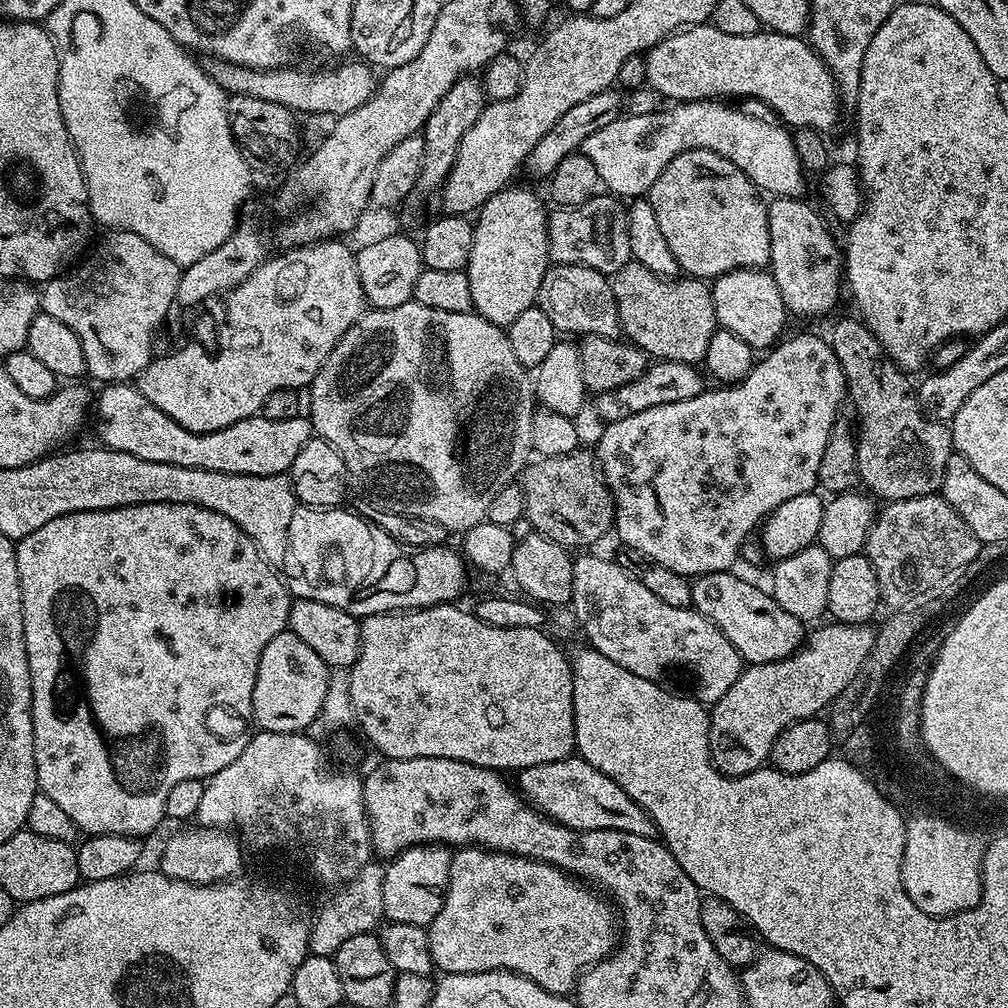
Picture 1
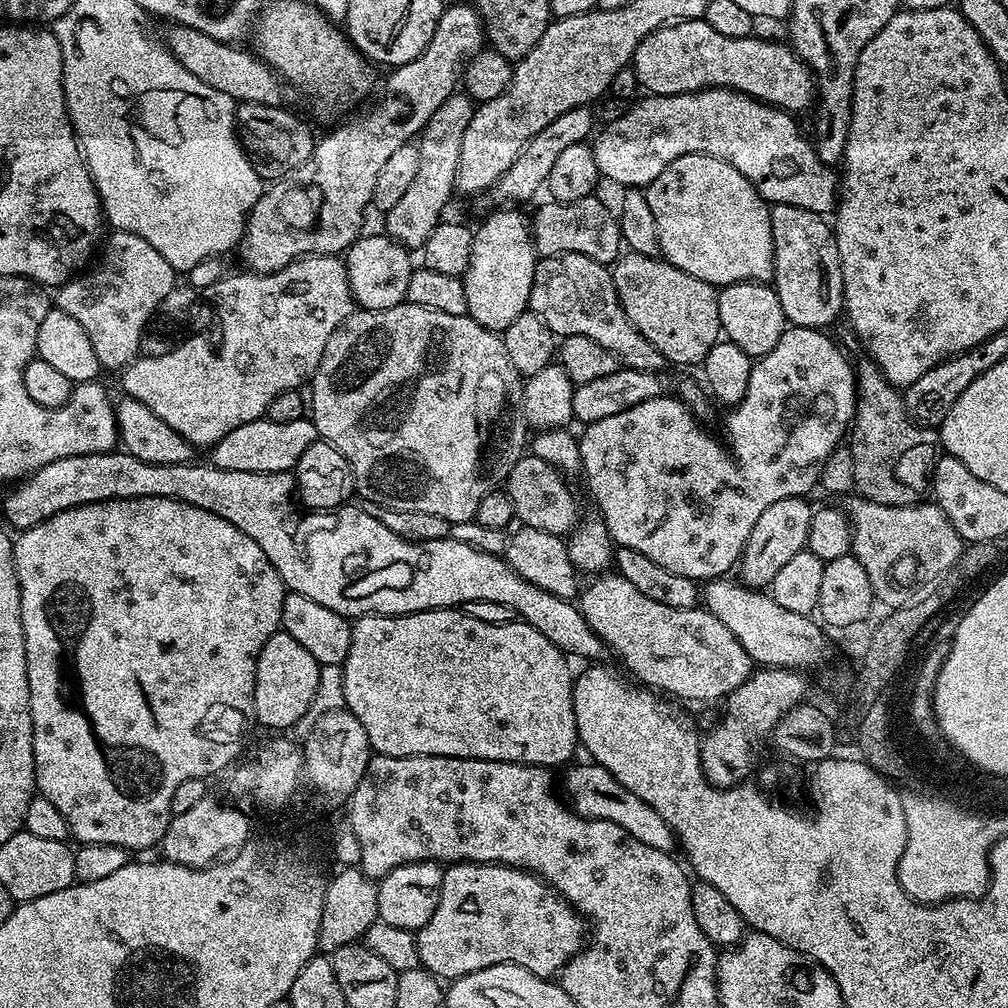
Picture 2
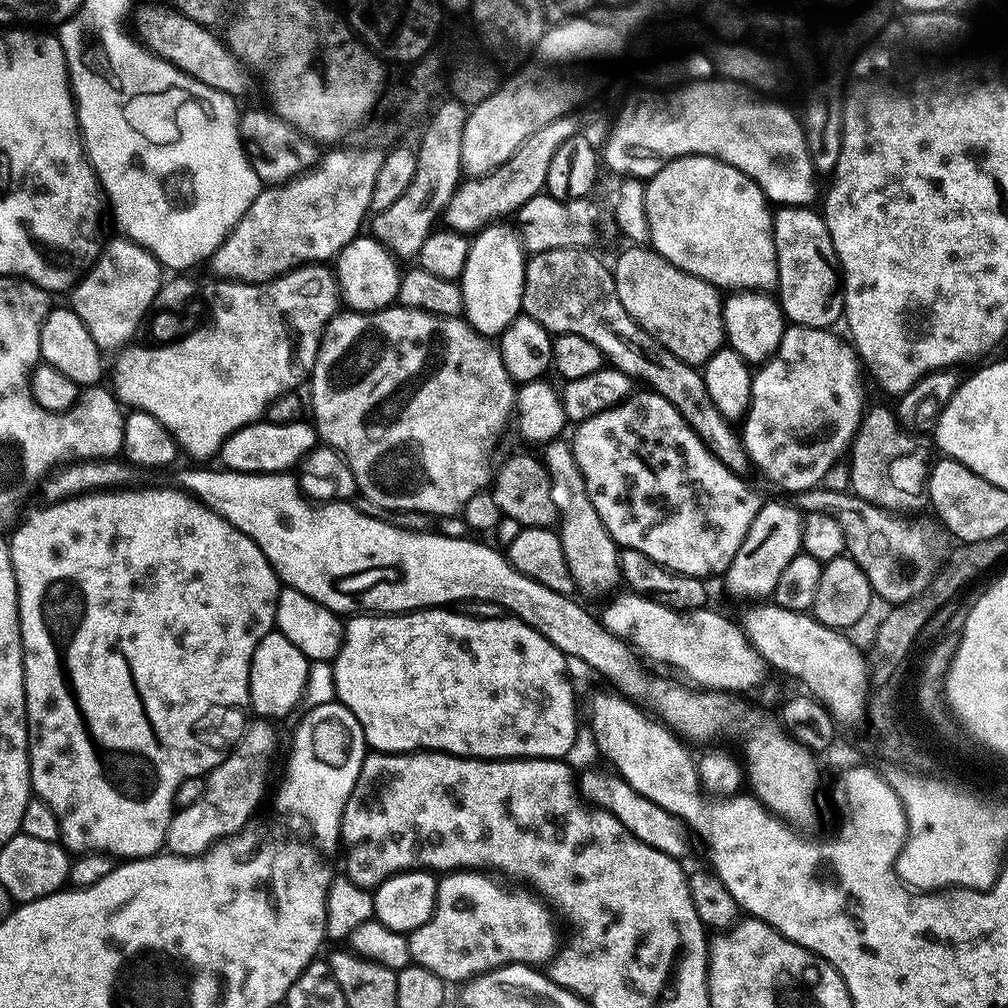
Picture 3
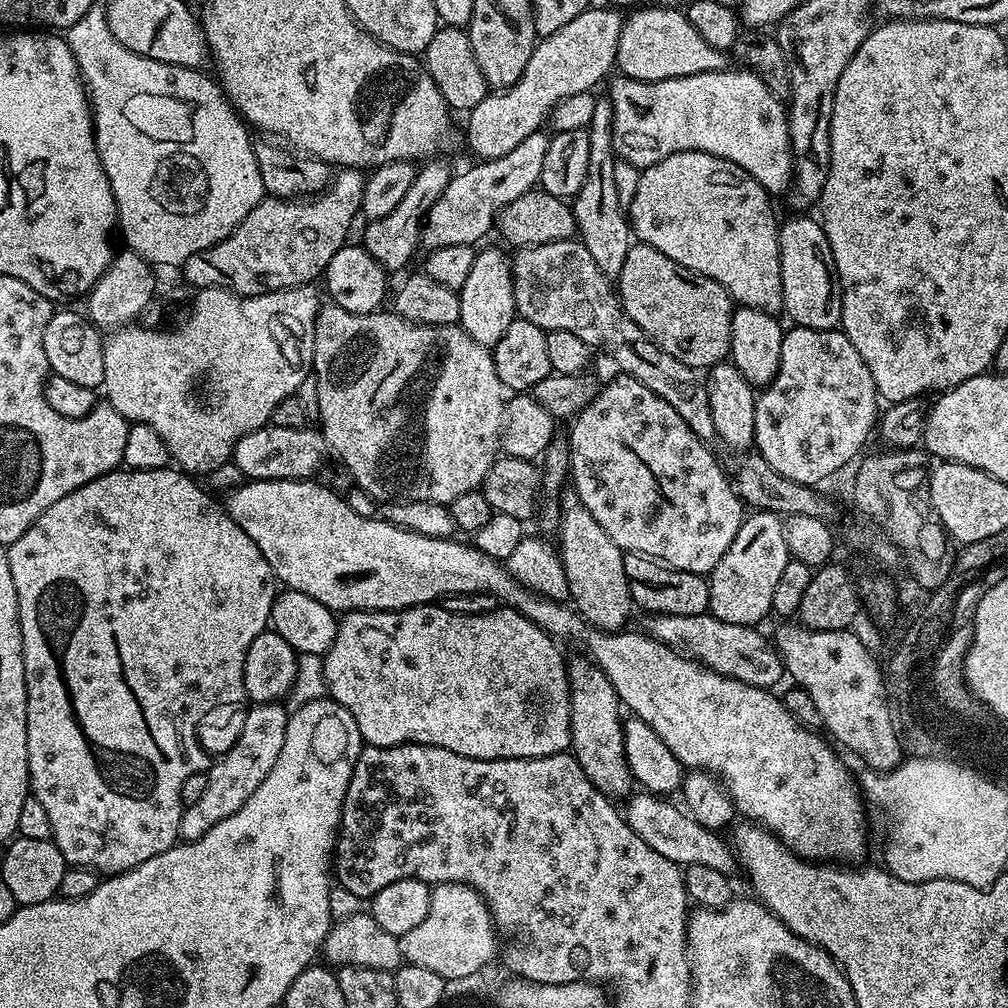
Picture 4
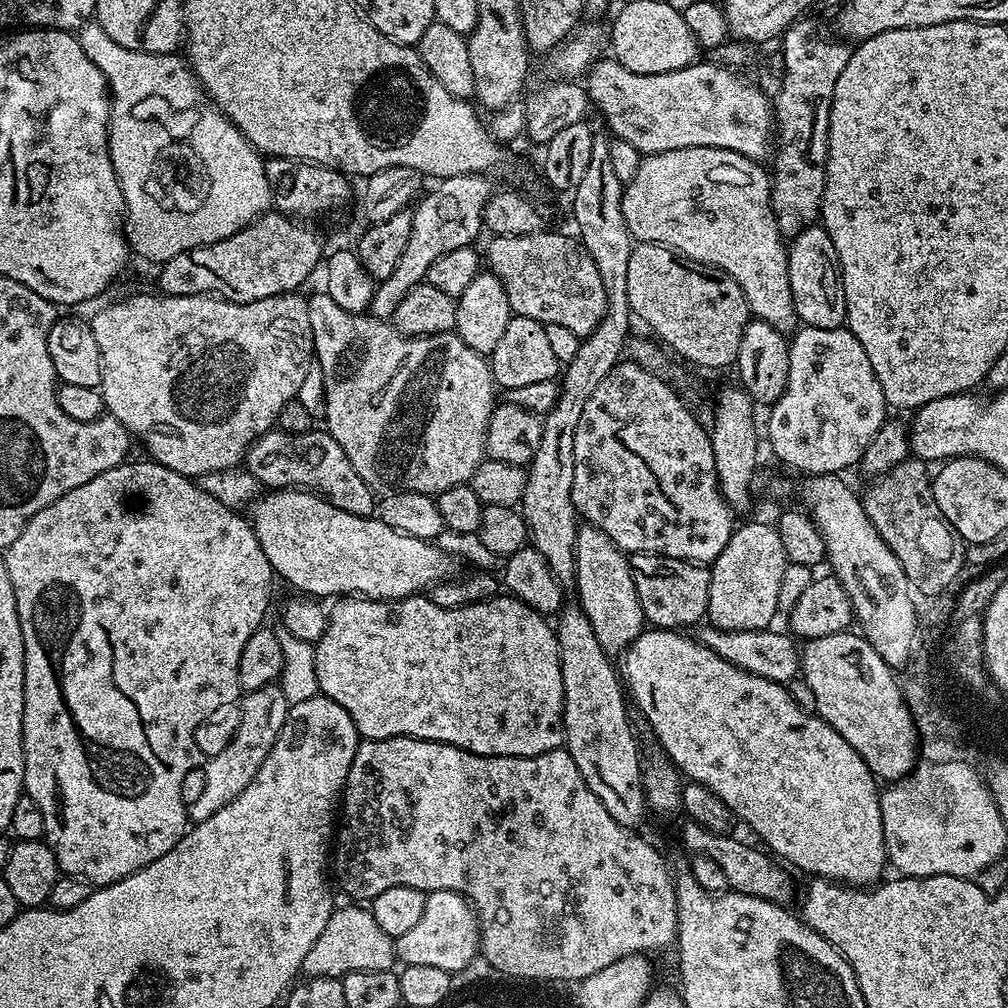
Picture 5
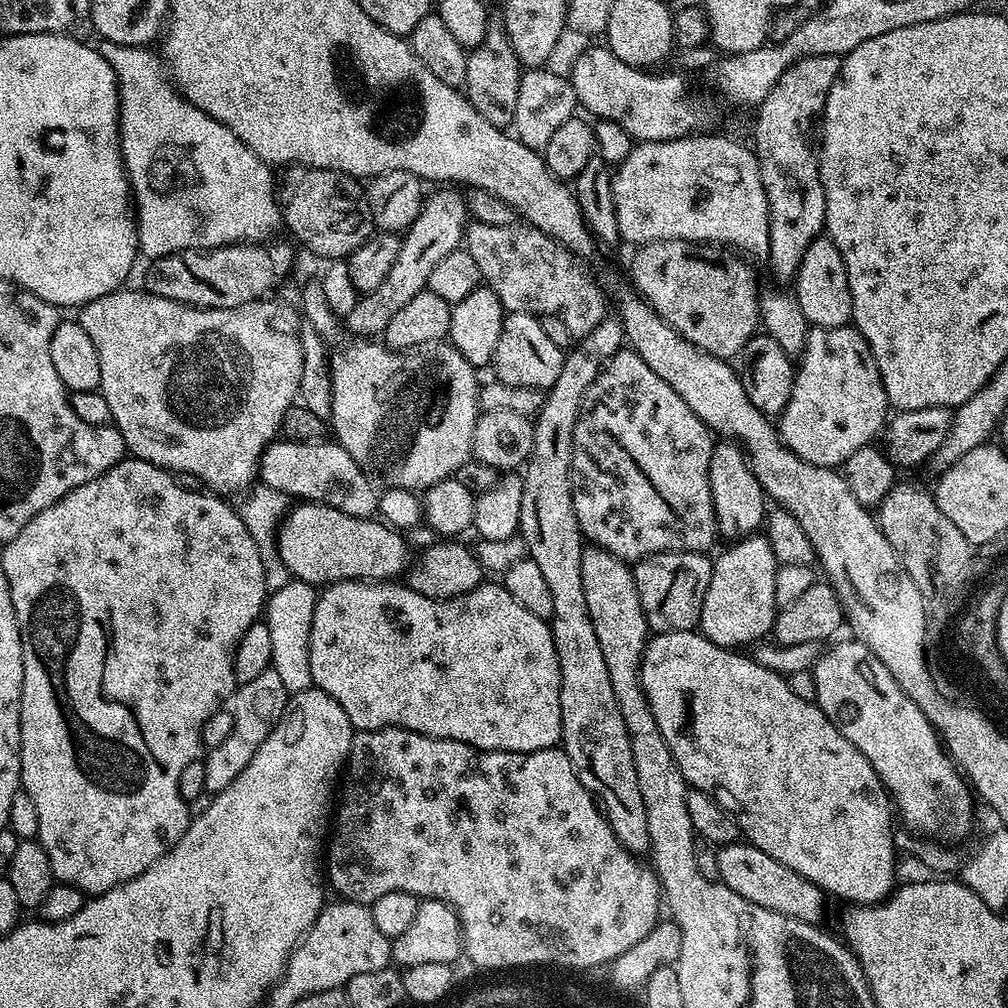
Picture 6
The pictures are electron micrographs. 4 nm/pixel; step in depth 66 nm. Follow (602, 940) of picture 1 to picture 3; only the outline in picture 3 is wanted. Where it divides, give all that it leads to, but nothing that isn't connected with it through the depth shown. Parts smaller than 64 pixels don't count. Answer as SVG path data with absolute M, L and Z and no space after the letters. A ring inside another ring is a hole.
M461 870L439 877L434 914L426 923L418 926L418 930L407 933L413 964L430 970L430 974L438 974L438 978L446 982L467 982L506 964L544 966L551 961L558 951L558 939L549 905L526 890L520 890L520 893L507 892L502 885L492 880L495 879L491 875L480 870Z

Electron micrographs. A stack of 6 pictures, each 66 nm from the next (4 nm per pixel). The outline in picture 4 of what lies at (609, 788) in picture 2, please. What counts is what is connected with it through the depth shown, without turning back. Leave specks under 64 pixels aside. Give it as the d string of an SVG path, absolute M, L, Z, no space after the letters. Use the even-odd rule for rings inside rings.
M644 790L638 792L627 801L629 804L626 819L630 830L634 830L634 834L638 834L638 838L642 838L642 842L646 842L646 846L650 846L650 850L658 850L658 854L662 854L662 858L681 866L690 864L710 866L710 870L718 870L725 874L731 873L732 867L734 869L737 867L738 861L733 849L729 845L727 848L716 837L719 835L713 829L704 828L698 822L694 822L683 807L676 805L675 808L668 801L671 799L661 798L659 795L649 794Z

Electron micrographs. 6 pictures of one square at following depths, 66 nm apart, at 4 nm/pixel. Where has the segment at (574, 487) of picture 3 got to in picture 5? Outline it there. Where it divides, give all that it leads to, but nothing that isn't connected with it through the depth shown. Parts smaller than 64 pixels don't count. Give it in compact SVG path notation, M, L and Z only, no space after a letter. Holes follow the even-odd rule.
M584 522L572 537L572 576L576 580L576 596L580 599L577 600L578 606L590 620L590 626L594 626L594 638L598 638L605 652L623 653L646 628L642 606L632 581L629 557L613 544L605 532Z

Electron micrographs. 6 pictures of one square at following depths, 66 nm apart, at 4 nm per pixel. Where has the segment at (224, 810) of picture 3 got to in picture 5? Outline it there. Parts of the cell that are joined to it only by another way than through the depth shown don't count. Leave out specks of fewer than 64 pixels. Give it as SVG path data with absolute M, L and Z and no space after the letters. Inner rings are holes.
M279 683L267 684L258 690L247 693L239 701L240 725L236 737L218 754L208 757L208 763L203 770L206 774L206 787L202 789L202 798L190 805L190 816L193 821L199 822L218 814L222 806L234 802L250 782L258 774L262 762L272 753L274 742L278 738L282 726L288 717L290 701L286 694L282 694Z

